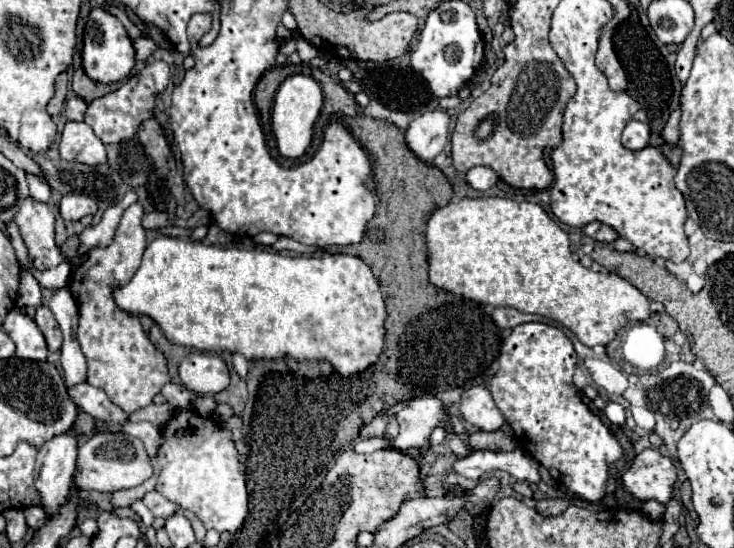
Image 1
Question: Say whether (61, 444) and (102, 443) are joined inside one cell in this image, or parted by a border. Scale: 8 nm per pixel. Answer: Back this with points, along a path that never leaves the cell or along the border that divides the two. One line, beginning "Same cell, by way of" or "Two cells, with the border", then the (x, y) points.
Two cells, with the border (73, 487), (72, 481), (74, 478), (74, 471), (76, 468), (77, 461), (77, 452), (80, 442)

